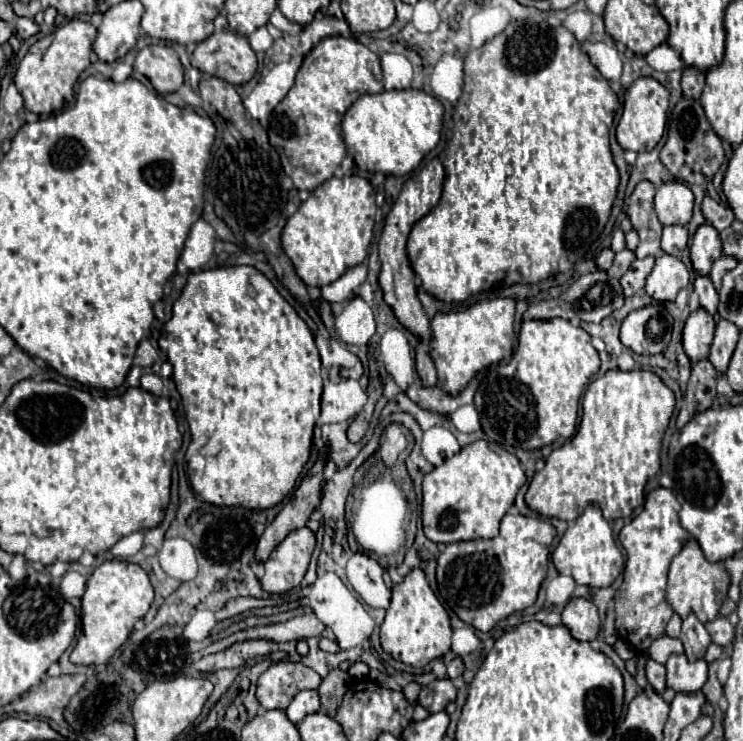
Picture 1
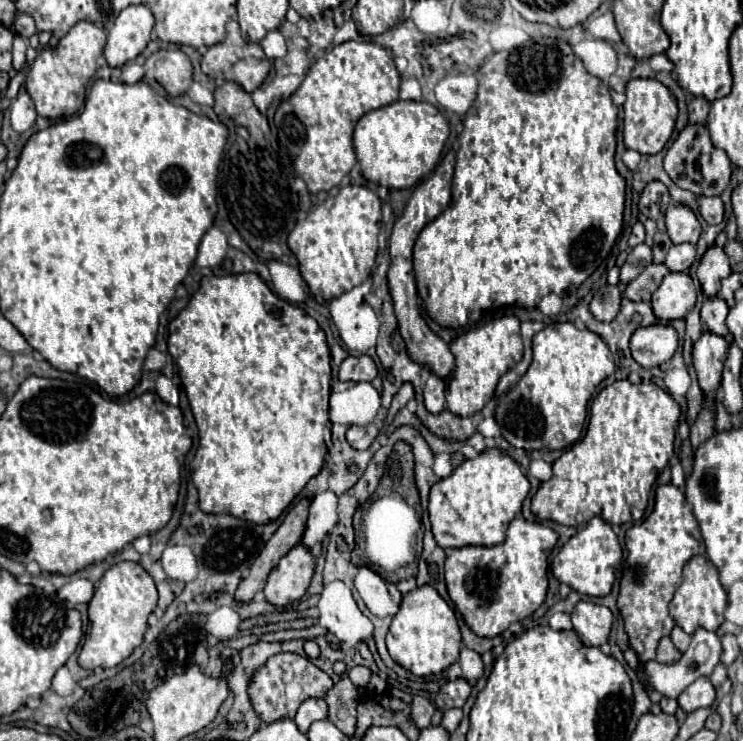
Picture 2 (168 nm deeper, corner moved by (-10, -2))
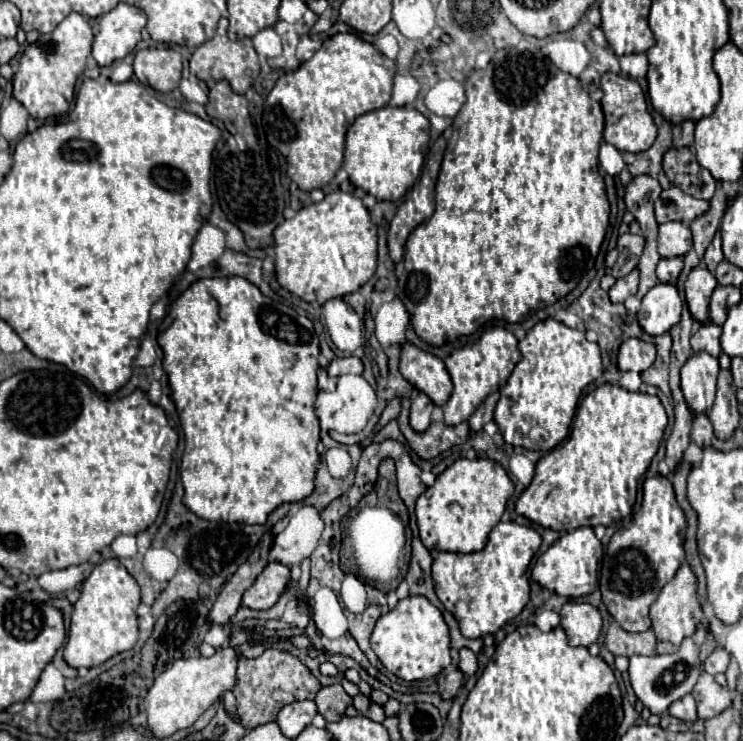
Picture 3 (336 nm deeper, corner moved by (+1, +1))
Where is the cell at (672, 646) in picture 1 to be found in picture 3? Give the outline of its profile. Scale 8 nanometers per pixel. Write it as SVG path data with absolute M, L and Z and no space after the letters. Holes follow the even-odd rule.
M614 621L608 627L608 637L604 639L604 645L614 655L626 655L626 657L656 655L656 637L652 631L628 633L628 631L620 629L620 625L616 625Z

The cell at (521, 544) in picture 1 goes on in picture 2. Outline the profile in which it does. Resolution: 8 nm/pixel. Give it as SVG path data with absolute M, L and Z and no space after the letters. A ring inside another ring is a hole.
M515 518L507 528L507 540L497 546L463 546L447 554L445 582L449 598L467 626L485 638L493 638L511 622L531 616L547 594L549 554L557 544L557 532L539 522Z

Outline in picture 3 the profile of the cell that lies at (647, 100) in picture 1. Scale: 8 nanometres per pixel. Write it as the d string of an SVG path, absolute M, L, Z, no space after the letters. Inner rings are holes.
M604 73L600 79L600 89L604 91L604 97L600 99L604 113L604 141L614 145L618 151L640 153L644 149L650 149L652 141L656 139L656 125L652 121L652 115L648 113L648 105L640 85L628 77Z

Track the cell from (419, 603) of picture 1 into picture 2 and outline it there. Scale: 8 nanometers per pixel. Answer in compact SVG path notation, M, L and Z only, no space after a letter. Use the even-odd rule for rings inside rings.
M431 584L419 586L403 596L399 612L393 616L387 650L391 658L401 664L405 670L411 670L415 676L439 674L459 658L461 650L461 632L453 608L431 588Z

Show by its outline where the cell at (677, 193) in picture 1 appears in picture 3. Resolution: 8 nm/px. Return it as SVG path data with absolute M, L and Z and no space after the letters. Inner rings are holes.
M670 221L660 225L658 233L658 253L660 257L684 257L692 249L692 233L680 221Z

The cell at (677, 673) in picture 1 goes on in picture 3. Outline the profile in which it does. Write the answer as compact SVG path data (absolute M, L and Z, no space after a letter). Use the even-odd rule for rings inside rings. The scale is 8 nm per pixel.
M686 695L686 697L682 697L680 701L676 701L676 703L668 709L668 713L670 713L672 717L676 717L676 719L686 721L686 723L698 719L698 715L696 715L696 701L694 701L692 695Z

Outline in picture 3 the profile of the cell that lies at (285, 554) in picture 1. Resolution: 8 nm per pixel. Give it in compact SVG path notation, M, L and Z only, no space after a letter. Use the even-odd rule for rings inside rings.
M268 563L254 581L254 585L244 593L242 607L258 611L270 609L286 589L288 579L290 579L290 569L286 565Z

